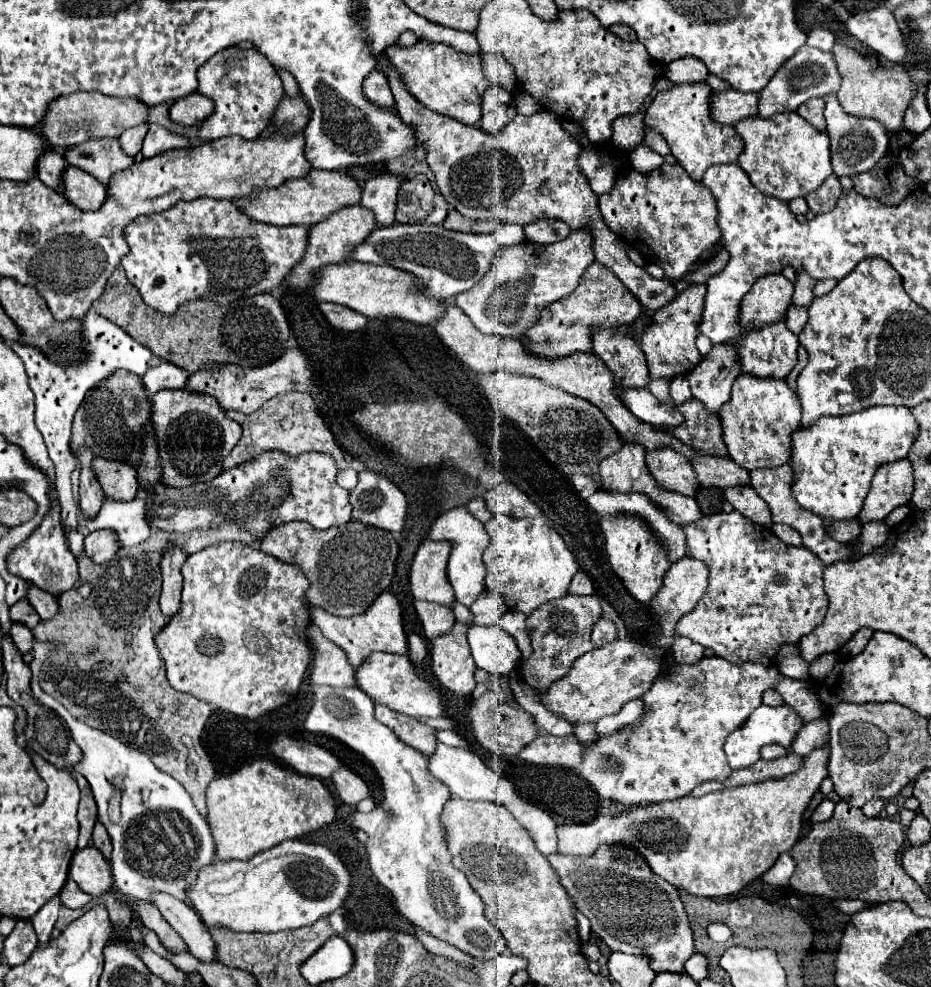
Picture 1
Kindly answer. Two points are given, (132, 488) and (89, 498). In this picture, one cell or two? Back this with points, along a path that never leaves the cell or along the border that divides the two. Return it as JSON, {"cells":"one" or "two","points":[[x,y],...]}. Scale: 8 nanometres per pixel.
{"cells":"two","points":[[95,457],[95,460],[91,463],[91,471],[96,475],[97,481],[100,483],[102,492],[104,493],[105,499]]}

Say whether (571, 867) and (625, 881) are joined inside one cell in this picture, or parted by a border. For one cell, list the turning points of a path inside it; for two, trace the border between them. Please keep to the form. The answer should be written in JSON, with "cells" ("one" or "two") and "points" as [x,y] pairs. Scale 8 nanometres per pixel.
{"cells":"one","points":[[598,880]]}

